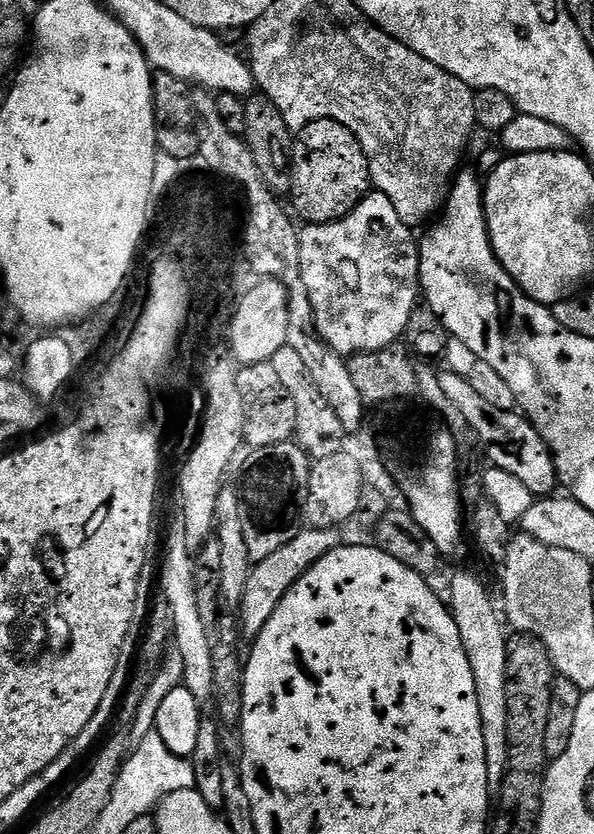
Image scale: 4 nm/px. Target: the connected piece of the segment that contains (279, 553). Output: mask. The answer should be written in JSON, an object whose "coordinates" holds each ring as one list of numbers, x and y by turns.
{"coordinates":[[301,527,286,546,281,546,270,558,262,558,253,563,250,574,246,578,246,588,242,590,242,598,238,615,240,615,240,628,248,635,255,638,260,631,270,622,270,614,278,610,284,595,295,586,313,564,319,562,330,550,341,547,340,532,335,528,312,529]]}

